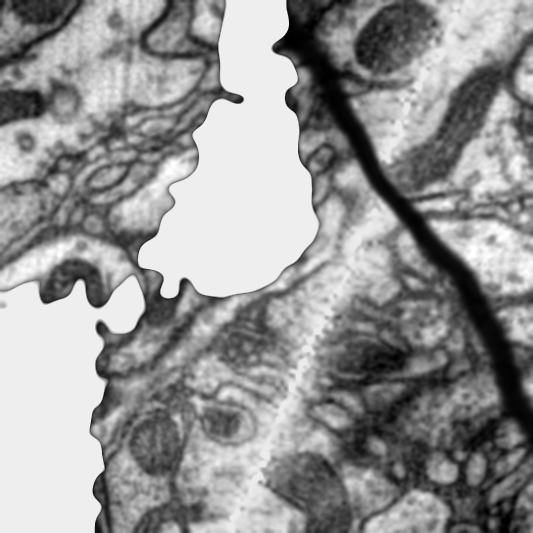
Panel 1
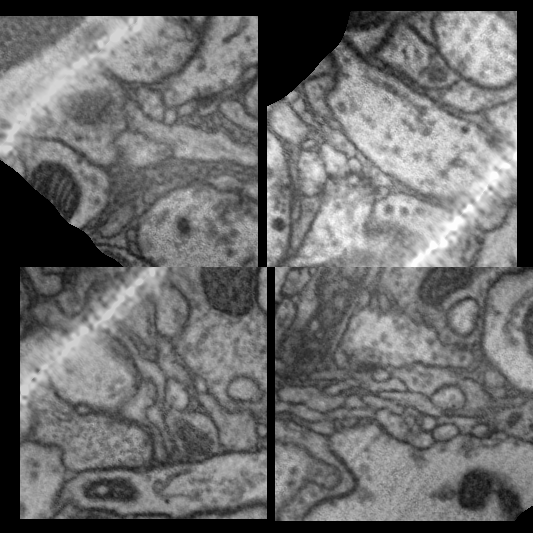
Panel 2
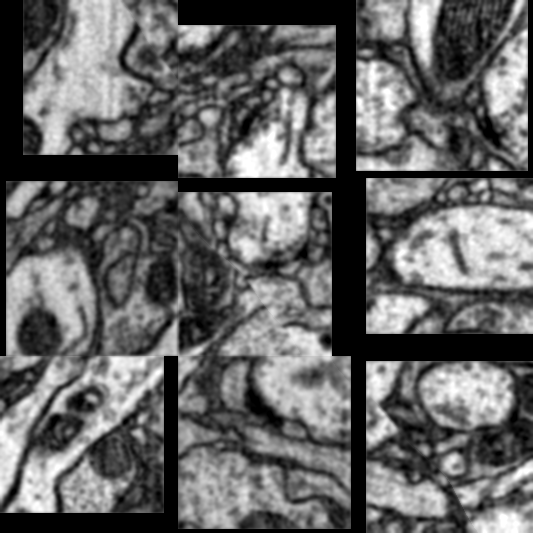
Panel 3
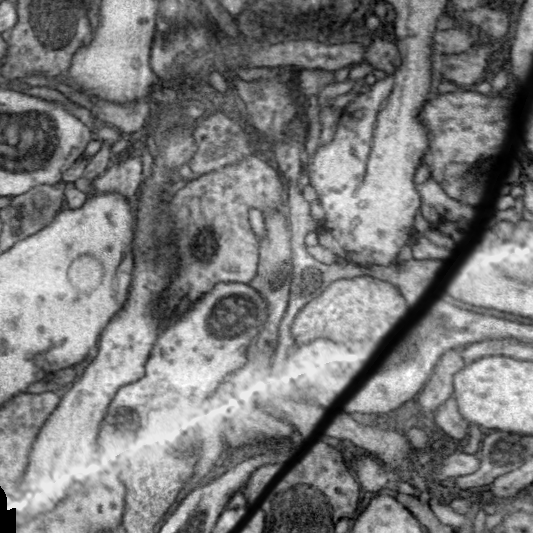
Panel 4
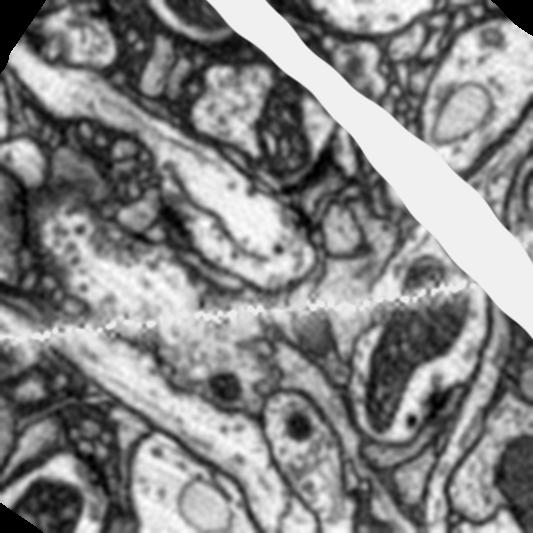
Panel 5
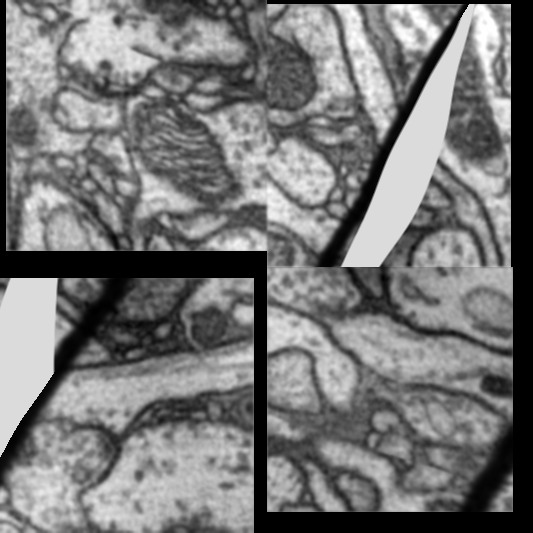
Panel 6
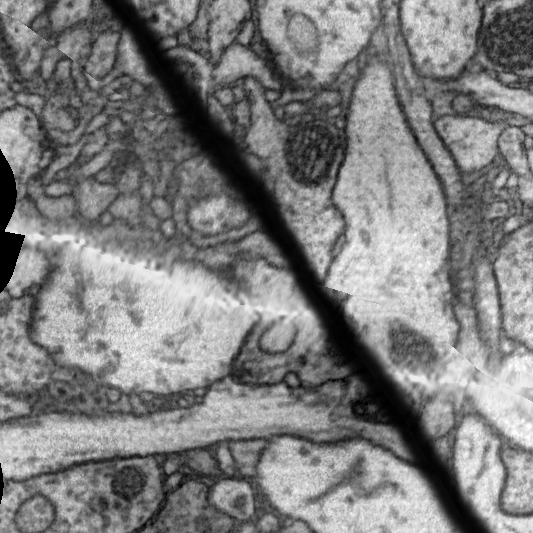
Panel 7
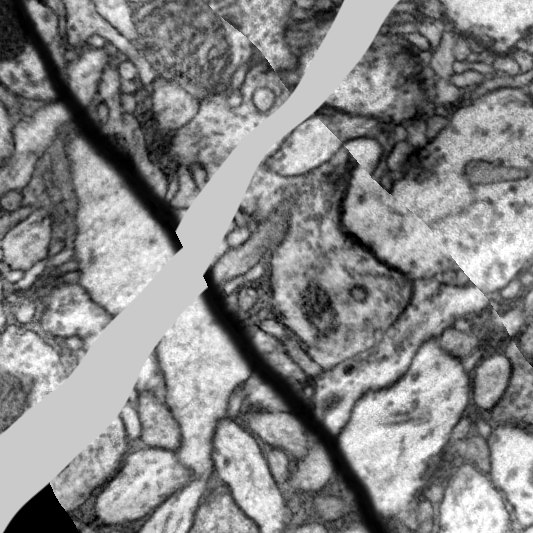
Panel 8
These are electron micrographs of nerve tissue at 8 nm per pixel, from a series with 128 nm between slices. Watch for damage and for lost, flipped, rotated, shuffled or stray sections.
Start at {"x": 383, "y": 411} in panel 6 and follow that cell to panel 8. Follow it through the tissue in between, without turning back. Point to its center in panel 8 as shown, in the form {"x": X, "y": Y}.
{"x": 276, "y": 461}

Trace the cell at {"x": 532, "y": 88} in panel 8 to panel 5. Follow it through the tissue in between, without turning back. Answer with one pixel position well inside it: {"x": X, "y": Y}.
{"x": 21, "y": 156}

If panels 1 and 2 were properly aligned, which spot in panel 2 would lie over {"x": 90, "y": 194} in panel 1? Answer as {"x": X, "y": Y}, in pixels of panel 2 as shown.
{"x": 481, "y": 395}

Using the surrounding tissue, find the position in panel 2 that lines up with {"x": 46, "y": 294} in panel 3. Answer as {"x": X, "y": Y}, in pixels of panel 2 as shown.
{"x": 522, "y": 353}

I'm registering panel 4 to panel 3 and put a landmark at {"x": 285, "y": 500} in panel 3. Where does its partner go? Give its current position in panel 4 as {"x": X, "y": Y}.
{"x": 309, "y": 465}

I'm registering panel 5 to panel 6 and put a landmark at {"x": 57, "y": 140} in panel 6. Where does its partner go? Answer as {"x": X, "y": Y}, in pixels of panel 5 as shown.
{"x": 367, "y": 208}

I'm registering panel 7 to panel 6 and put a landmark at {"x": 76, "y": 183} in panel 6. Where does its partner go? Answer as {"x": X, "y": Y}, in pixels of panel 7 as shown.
{"x": 273, "y": 103}

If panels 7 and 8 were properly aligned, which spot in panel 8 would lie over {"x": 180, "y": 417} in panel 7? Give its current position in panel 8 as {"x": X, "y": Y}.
{"x": 509, "y": 313}

